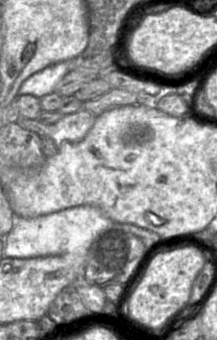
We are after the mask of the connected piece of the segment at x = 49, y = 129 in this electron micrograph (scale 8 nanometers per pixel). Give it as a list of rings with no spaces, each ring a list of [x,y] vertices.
[[[81,109],[74,114],[65,115],[60,121],[54,124],[43,124],[38,120],[29,120],[23,117],[20,117],[16,124],[40,136],[50,137],[57,143],[59,149],[62,143],[83,140],[93,127],[95,119],[95,115]]]

